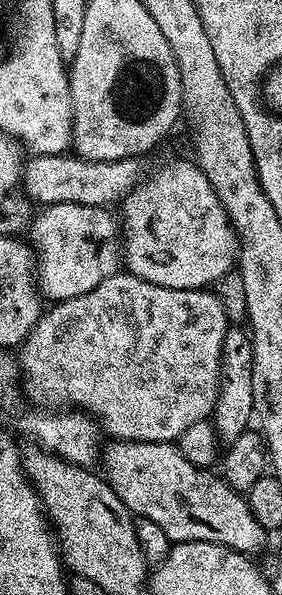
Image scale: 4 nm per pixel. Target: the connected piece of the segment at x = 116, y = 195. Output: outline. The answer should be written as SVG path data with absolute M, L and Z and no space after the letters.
M75 154L33 155L22 169L22 188L28 199L40 206L85 204L103 208L123 201L129 190L140 183L142 179L140 163L141 161L136 158L102 162L101 160L84 160Z

